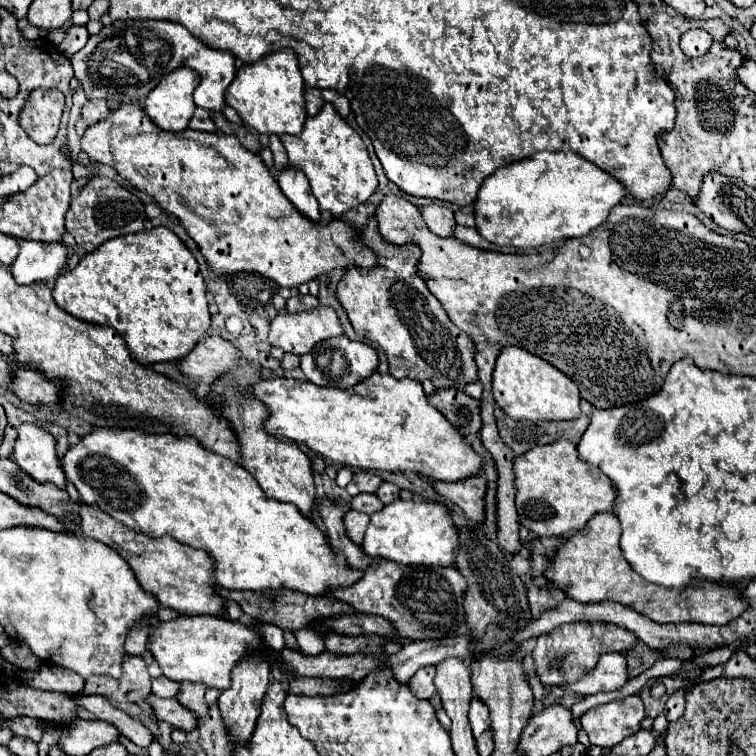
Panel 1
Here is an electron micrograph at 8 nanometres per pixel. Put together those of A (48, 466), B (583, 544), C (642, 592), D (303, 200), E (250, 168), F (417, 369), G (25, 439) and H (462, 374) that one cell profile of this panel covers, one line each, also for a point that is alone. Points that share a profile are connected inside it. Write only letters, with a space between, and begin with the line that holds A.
A G
B C
D
E
F H

